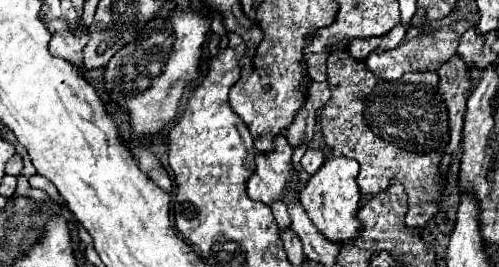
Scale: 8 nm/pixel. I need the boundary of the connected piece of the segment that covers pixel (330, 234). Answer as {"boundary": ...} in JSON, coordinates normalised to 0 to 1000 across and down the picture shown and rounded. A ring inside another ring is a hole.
{"boundary":[[[687,581],[663,588],[631,655],[623,655],[615,700],[603,723],[603,760],[623,835],[663,910],[675,910],[675,918],[715,895],[723,873],[723,828],[715,820],[715,790],[723,775],[723,715],[711,678],[715,648],[719,648],[719,610],[711,596],[695,596]]]}

